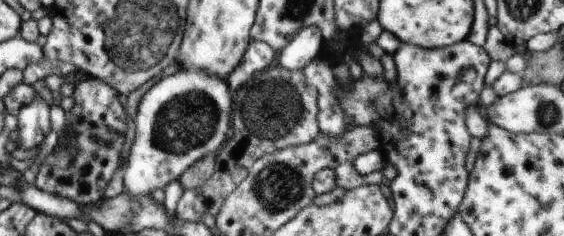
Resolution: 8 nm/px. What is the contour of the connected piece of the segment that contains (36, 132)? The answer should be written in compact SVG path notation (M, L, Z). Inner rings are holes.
M35 92L34 98L18 112L17 147L36 149L51 132L50 106Z

